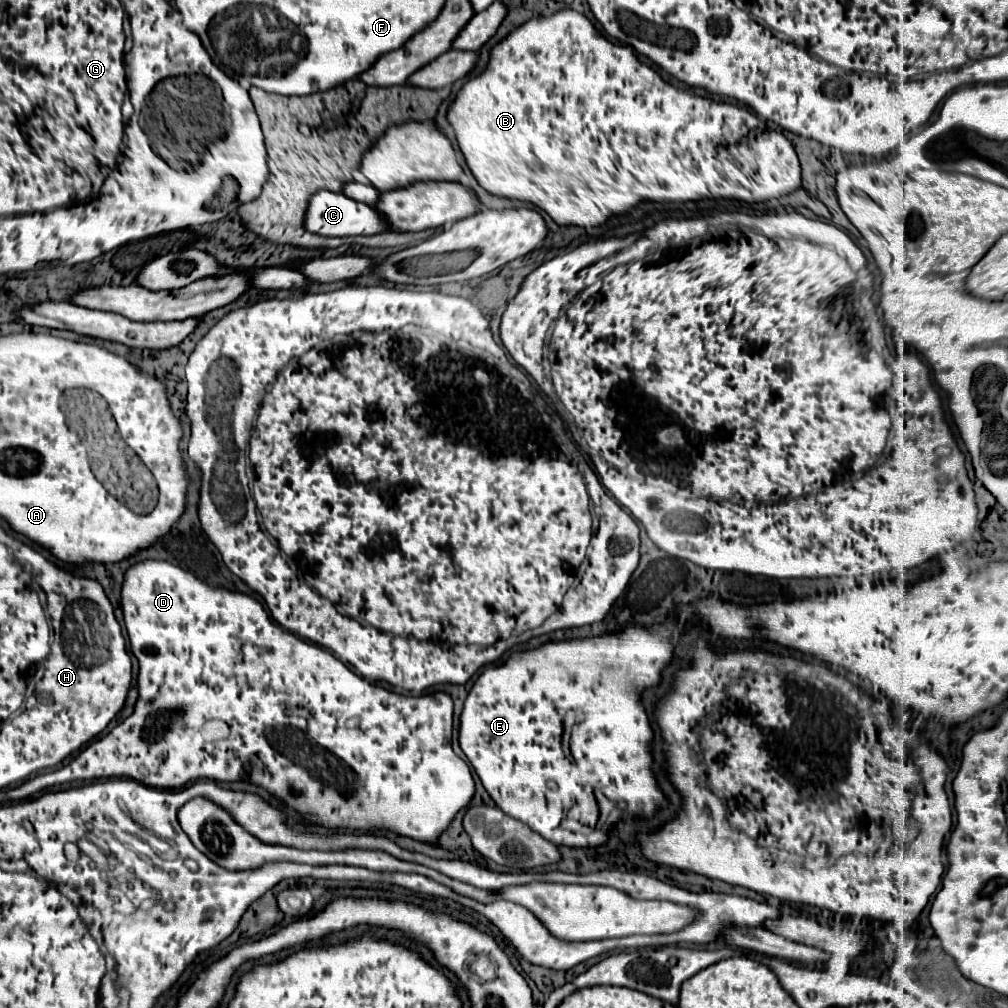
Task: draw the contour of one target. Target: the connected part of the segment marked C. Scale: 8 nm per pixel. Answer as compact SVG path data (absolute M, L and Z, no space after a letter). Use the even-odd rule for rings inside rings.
M319 191L311 197L311 203L307 207L305 223L307 231L323 235L323 237L351 237L351 235L375 235L381 231L387 231L385 219L369 205L357 203L353 199L347 199L345 195L331 193L331 191Z

